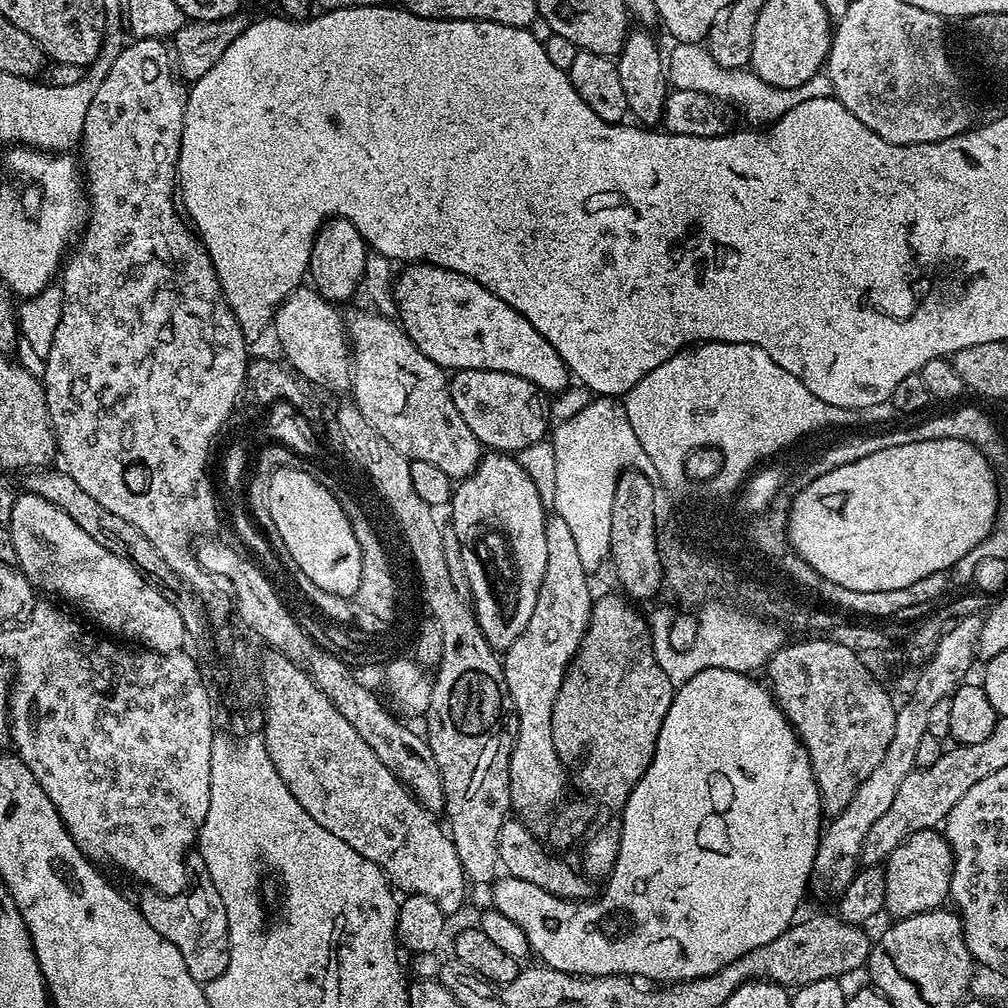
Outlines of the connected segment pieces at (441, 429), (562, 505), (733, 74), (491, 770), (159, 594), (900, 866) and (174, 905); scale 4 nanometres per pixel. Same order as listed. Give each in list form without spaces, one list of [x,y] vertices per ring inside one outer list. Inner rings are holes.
[[[375,310],[347,313],[346,331],[352,358],[351,399],[366,414],[370,426],[409,460],[430,462],[453,481],[465,480],[475,472],[482,445],[454,406],[445,369],[426,358],[395,319]]]
[[[593,398],[578,414],[556,426],[550,441],[557,458],[555,515],[570,526],[582,570],[596,574],[610,556],[610,522],[622,473],[633,466],[645,476],[655,477],[656,471],[630,426],[623,403],[616,398]]]
[[[676,42],[671,46],[673,47],[672,53],[667,53],[666,56],[666,71],[668,83],[673,89],[698,90],[702,94],[711,96],[717,102],[731,106],[733,109],[735,109],[734,107],[740,108],[745,104],[748,109],[745,110],[744,116],[748,120],[753,120],[756,123],[753,125],[756,126],[775,124],[782,114],[786,114],[786,110],[794,110],[794,106],[799,106],[801,102],[810,102],[810,98],[826,98],[833,95],[832,82],[826,74],[817,74],[814,78],[810,78],[810,82],[793,88],[775,88],[769,84],[760,84],[757,88],[755,83],[752,83],[753,85],[748,84],[744,88],[743,82],[740,81],[741,73],[736,70],[720,68],[718,62],[714,62],[714,58],[710,58],[707,47],[703,43],[681,44]],[[755,87],[760,90],[760,97],[757,100]],[[755,104],[760,112],[755,112],[752,109]]]
[[[449,568],[444,572],[434,570],[436,580],[418,580],[426,582],[426,591],[422,599],[428,609],[427,615],[437,621],[442,630],[442,654],[440,663],[432,680],[432,697],[426,713],[428,732],[426,739],[434,754],[434,762],[438,766],[438,774],[442,778],[444,791],[443,811],[448,812],[448,824],[454,846],[458,850],[458,858],[462,862],[462,870],[469,881],[476,884],[491,885],[497,879],[500,864],[500,831],[504,821],[509,819],[513,811],[510,794],[510,754],[516,745],[518,734],[518,718],[516,707],[509,698],[504,665],[497,649],[490,647],[476,621],[475,611],[469,601],[463,600],[454,591],[454,581],[449,577]]]
[[[19,493],[11,511],[8,529],[14,542],[17,565],[33,587],[62,596],[84,610],[96,623],[114,632],[113,635],[120,634],[136,640],[149,651],[175,652],[183,647],[182,642],[186,640],[187,632],[175,603],[139,569],[110,553],[110,550],[103,549],[58,506],[37,495]]]
[[[935,828],[918,830],[918,834],[910,834],[894,854],[890,854],[882,865],[884,877],[886,878],[886,902],[884,912],[892,915],[896,920],[904,920],[907,916],[922,914],[923,912],[934,912],[941,907],[940,904],[949,899],[950,878],[952,877],[952,851],[947,840]]]
[[[199,851],[189,852],[186,867],[189,877],[194,879],[183,892],[173,896],[144,894],[148,896],[138,900],[138,907],[146,922],[150,922],[150,926],[154,926],[154,930],[158,930],[158,934],[162,934],[166,942],[178,946],[178,954],[182,954],[182,962],[186,962],[190,978],[194,978],[203,986],[218,978],[218,974],[222,974],[222,970],[226,968],[228,961],[226,906],[222,906],[222,898],[218,890],[214,890],[212,879],[206,870],[206,862],[200,857]]]

